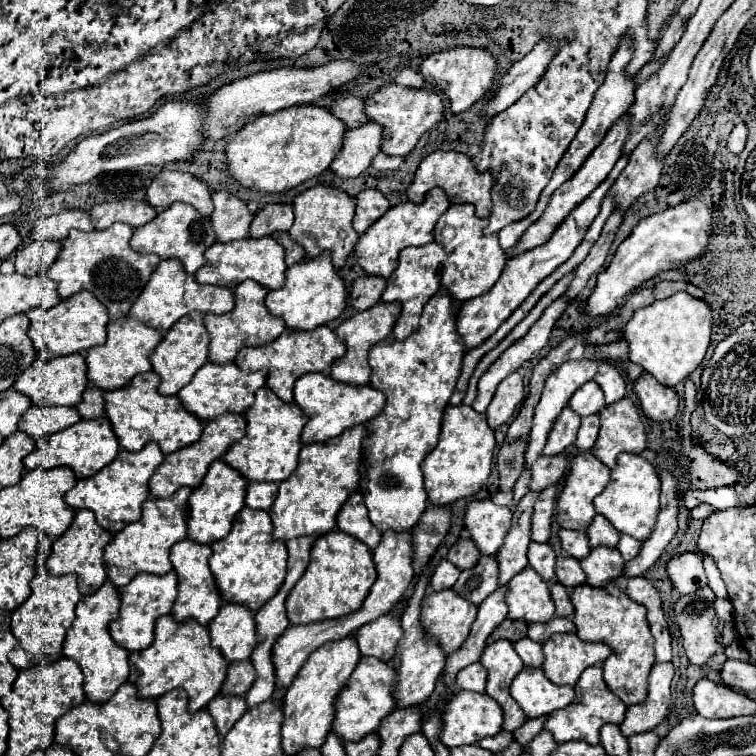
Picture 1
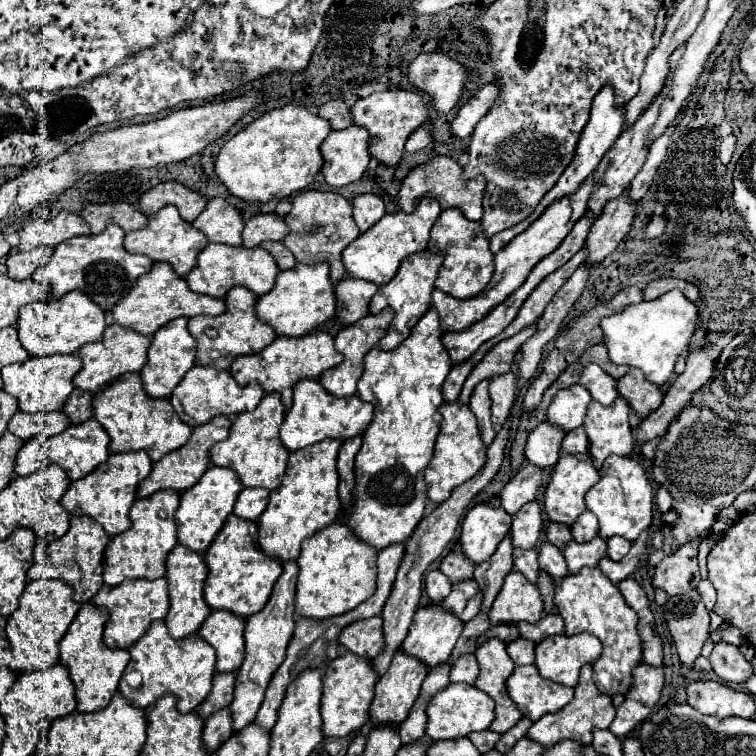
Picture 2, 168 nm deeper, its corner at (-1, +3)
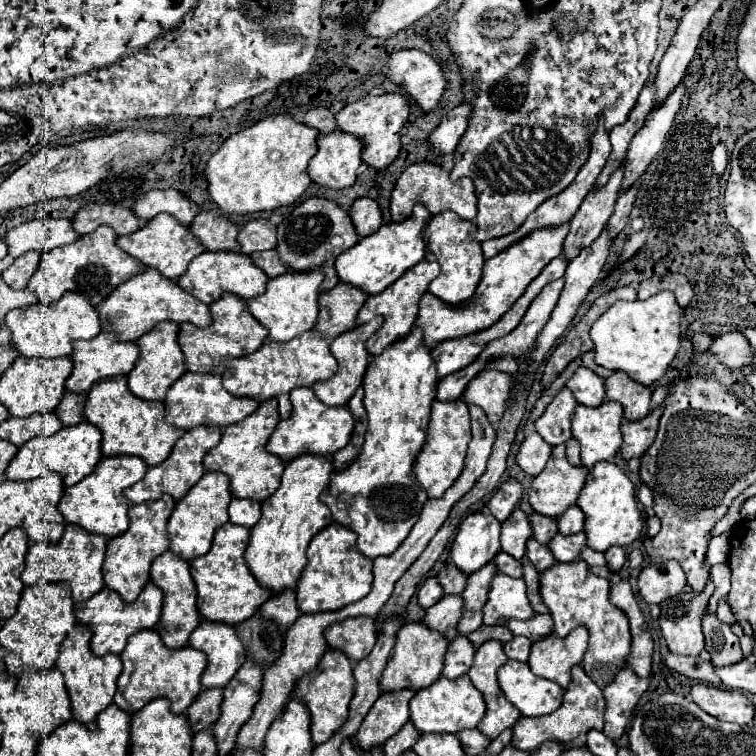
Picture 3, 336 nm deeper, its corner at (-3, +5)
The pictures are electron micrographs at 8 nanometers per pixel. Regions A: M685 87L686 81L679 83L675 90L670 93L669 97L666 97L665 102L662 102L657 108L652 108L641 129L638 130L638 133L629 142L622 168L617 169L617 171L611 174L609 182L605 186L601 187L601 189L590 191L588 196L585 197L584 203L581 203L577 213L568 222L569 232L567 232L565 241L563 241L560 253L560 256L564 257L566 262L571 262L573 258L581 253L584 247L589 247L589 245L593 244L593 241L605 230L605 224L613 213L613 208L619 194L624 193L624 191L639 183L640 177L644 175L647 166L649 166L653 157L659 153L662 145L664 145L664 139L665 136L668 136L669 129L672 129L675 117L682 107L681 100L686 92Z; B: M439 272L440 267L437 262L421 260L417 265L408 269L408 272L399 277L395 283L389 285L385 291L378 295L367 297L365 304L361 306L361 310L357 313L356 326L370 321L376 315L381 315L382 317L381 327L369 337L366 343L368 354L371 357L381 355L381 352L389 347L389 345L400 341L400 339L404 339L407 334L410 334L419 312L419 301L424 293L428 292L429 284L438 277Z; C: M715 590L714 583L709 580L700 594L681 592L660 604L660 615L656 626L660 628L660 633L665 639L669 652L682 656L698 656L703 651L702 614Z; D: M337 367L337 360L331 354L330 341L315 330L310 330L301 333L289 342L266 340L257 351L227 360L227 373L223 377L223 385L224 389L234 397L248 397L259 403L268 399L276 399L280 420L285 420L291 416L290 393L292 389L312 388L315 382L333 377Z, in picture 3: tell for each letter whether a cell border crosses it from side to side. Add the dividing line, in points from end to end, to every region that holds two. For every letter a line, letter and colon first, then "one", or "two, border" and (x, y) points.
A: two, border (622, 167), (623, 180), (618, 190), (620, 193)
B: one
C: one
D: one

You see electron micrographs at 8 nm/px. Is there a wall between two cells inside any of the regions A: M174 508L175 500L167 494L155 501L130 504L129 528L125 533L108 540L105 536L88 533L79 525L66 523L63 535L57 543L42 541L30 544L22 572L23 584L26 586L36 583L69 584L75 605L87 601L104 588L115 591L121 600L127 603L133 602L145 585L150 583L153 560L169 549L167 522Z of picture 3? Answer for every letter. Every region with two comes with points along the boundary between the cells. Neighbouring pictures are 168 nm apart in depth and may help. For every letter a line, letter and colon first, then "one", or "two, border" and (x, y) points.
A: two, border (108, 540), (101, 566), (104, 587)

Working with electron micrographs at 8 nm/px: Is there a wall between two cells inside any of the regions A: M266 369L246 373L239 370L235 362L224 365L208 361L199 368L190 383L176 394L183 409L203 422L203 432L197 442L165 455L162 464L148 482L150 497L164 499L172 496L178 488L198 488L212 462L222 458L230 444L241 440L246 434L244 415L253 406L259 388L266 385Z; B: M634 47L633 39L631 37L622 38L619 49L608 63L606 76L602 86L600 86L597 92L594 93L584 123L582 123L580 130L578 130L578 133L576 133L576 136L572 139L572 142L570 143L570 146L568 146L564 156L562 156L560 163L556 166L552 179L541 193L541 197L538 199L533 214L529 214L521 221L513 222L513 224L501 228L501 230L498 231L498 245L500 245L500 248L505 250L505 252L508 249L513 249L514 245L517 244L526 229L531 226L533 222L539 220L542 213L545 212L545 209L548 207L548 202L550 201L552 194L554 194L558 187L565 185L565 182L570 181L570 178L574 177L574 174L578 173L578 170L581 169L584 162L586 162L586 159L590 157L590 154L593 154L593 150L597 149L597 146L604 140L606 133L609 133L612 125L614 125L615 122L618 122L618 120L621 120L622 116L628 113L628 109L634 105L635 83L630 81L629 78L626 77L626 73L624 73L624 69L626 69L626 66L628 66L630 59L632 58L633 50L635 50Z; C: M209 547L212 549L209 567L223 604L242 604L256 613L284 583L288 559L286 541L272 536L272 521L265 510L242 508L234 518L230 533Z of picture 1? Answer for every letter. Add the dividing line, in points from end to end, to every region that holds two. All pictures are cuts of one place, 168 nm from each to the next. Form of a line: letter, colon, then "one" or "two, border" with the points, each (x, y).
A: two, border (243, 415), (241, 413), (225, 412), (204, 424)
B: one
C: one

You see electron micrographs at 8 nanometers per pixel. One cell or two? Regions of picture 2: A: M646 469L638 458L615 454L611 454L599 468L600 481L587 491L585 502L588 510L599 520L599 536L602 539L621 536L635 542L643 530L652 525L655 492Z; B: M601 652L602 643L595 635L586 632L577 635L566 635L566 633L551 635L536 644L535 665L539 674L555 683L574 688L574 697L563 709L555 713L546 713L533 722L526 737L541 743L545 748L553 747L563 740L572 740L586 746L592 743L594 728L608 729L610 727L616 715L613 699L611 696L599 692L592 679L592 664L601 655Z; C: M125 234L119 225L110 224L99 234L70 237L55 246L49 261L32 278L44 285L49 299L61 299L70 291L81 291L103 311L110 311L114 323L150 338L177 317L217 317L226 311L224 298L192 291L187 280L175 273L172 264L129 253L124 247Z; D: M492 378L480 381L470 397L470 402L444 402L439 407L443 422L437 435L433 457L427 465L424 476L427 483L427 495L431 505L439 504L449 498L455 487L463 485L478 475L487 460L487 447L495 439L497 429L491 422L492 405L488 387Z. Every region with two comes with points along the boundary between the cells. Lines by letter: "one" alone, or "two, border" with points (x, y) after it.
A: one
B: two, border (591, 664), (587, 663), (580, 670), (575, 687)
C: two, border (154, 262), (150, 269), (136, 281), (110, 311)
D: two, border (468, 403), (477, 421), (482, 440), (488, 445)

